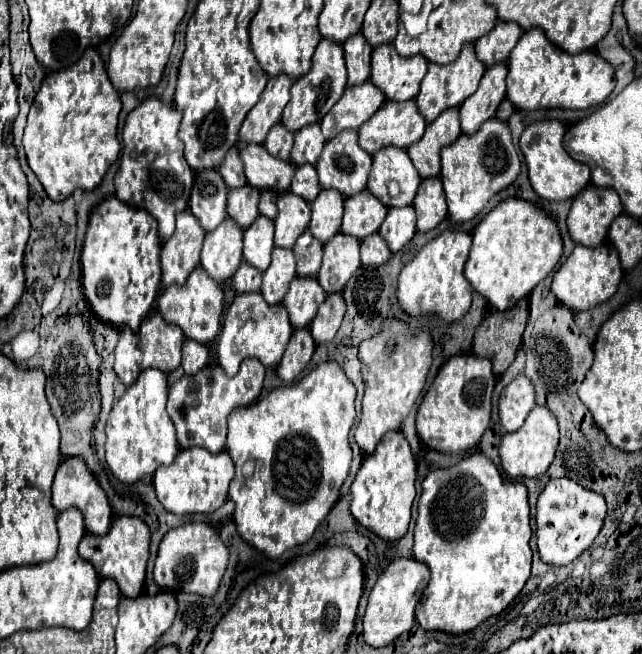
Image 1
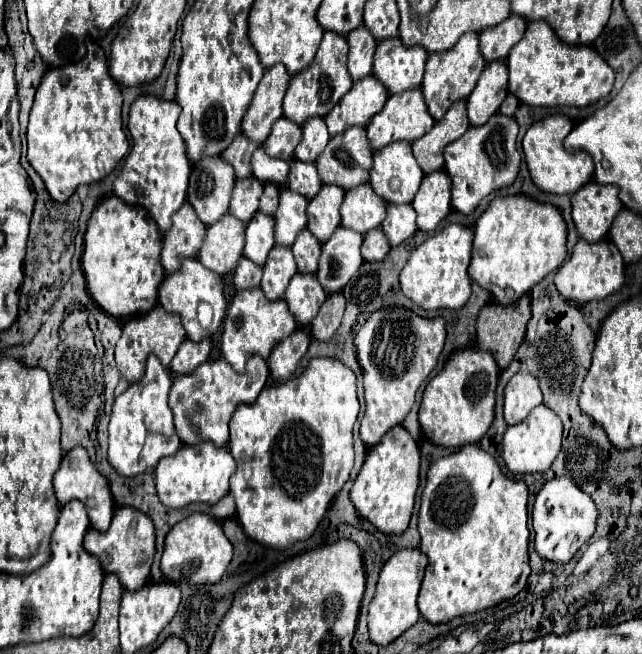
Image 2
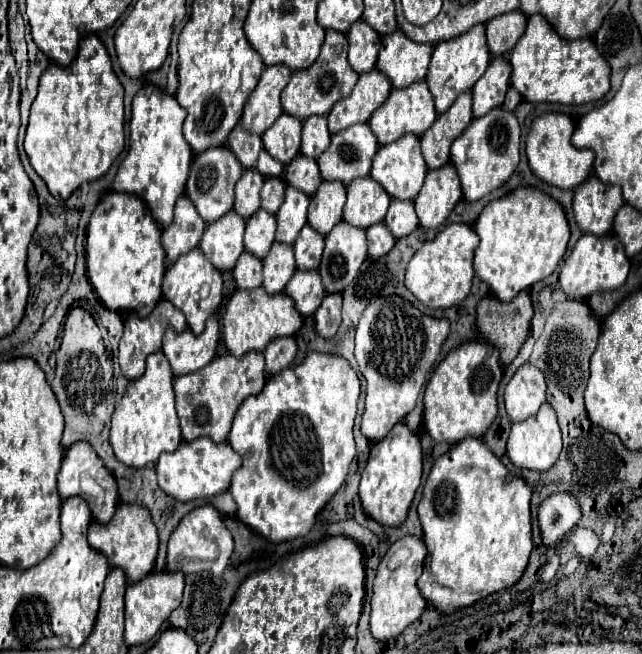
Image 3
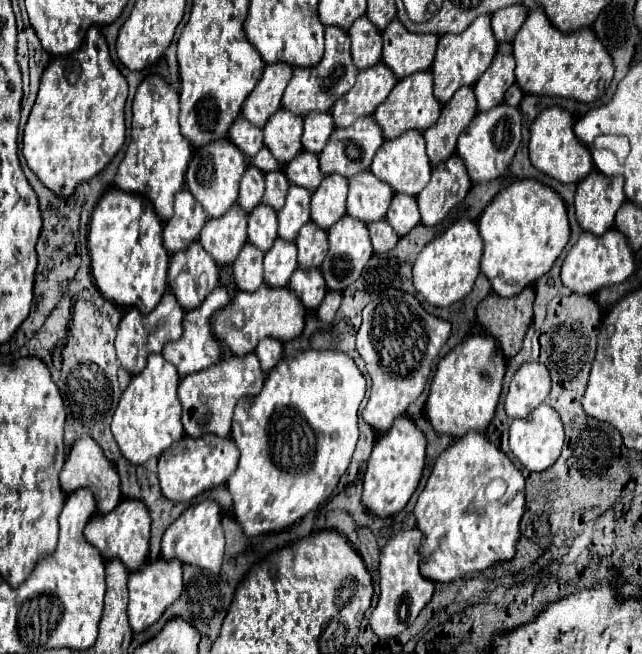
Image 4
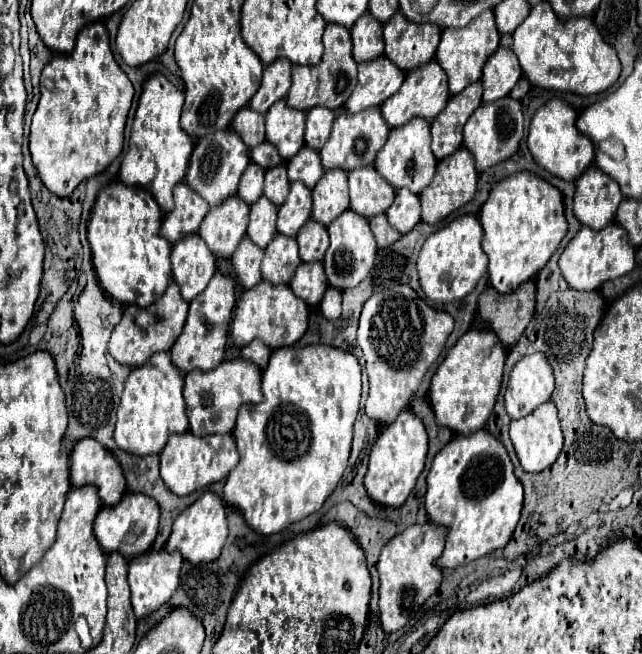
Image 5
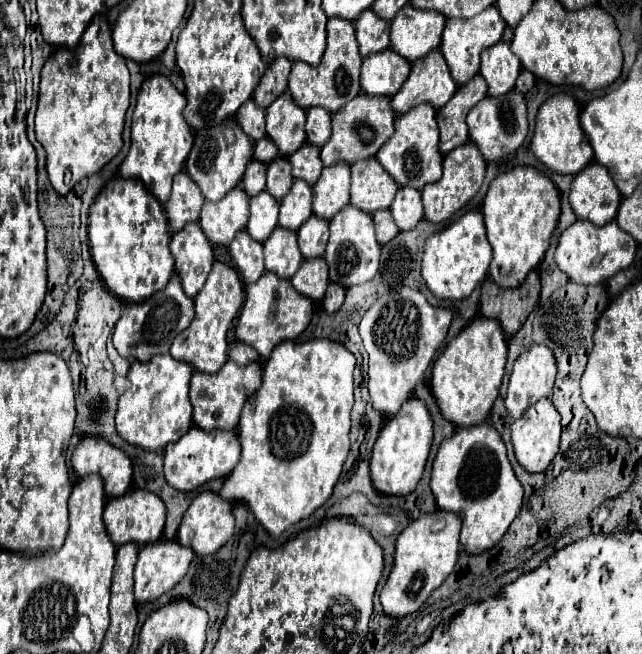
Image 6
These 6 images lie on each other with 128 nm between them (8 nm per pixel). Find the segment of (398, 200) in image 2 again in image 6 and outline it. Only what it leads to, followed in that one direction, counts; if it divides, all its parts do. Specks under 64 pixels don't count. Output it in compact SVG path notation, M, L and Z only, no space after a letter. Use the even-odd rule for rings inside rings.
M418 104L408 112L396 116L394 136L378 150L376 160L398 182L398 186L410 186L422 190L424 184L436 182L442 176L442 154L438 150L440 132L436 122L436 108L430 104Z

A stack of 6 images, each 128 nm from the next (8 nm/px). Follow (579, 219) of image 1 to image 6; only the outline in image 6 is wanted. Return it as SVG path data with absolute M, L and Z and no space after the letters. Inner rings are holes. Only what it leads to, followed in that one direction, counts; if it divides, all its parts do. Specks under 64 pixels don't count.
M590 162L584 170L574 174L568 200L578 218L604 226L612 222L618 212L620 192L616 190L608 168Z

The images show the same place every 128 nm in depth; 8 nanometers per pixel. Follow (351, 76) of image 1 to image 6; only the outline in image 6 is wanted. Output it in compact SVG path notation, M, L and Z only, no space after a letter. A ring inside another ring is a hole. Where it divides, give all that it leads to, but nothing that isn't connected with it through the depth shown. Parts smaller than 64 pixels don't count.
M368 8L356 20L356 40L362 56L382 52L390 46L390 24Z

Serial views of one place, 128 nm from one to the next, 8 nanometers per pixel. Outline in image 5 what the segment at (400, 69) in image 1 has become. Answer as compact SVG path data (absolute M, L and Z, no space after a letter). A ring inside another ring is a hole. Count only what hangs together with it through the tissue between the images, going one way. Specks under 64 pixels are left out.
M398 12L384 24L384 40L384 54L408 72L434 58L440 42L440 26L416 24Z

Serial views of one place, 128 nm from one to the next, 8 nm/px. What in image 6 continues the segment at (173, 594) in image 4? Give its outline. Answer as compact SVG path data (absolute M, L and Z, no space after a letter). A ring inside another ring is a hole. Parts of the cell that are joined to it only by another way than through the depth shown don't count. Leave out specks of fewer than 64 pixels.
M156 540L152 544L146 544L138 552L138 562L134 568L134 596L136 602L150 602L160 598L164 592L172 590L178 580L188 572L188 566L194 558L192 548L182 546L178 540Z

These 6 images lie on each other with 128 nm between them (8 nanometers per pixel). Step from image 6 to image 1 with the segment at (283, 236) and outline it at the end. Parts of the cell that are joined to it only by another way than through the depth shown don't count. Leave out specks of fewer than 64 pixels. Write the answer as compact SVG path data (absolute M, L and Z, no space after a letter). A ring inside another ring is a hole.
M274 248L272 262L262 278L262 294L268 304L280 304L288 292L288 284L296 276L294 252L288 248Z

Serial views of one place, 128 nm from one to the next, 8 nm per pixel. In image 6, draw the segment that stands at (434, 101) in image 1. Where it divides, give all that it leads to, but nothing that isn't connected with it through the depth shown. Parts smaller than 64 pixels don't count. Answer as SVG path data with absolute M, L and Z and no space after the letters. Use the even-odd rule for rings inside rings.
M496 6L486 8L484 12L480 12L480 16L474 16L472 20L446 20L440 50L442 50L442 56L448 62L452 78L458 84L466 84L474 74L478 74L478 70L480 70L480 52L486 50L488 46L500 42L504 28L506 28L504 18L500 16Z

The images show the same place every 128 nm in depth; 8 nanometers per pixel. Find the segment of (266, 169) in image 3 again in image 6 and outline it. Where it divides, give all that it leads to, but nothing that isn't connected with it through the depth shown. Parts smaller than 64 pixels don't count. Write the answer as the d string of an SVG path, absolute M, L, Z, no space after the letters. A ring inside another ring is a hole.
M264 136L262 140L258 140L258 142L254 144L254 158L256 158L256 160L268 164L268 162L272 162L276 156L278 156L278 148L276 148L276 144L274 144L268 136Z

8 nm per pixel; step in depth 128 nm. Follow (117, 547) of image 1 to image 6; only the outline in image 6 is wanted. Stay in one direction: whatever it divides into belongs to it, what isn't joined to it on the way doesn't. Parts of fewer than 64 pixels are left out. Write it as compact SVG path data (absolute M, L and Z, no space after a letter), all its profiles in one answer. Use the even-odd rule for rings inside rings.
M130 488L124 496L110 498L104 510L104 526L116 546L126 544L126 542L136 542L144 546L144 544L160 540L164 532L164 520L166 520L166 508L160 496L142 488Z

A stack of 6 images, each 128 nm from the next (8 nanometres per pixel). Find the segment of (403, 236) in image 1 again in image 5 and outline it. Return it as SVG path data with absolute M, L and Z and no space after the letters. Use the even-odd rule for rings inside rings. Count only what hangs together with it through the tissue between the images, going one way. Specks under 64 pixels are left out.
M400 188L396 192L394 204L386 212L390 224L400 232L406 234L414 228L416 222L420 222L420 198L418 194L410 192L408 188Z

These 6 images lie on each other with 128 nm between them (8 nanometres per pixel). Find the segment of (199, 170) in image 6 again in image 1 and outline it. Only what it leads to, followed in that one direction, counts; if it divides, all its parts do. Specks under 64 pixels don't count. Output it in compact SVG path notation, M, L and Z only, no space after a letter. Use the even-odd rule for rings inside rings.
M212 168L194 174L190 210L194 210L194 216L200 220L206 232L214 230L226 218L226 196L228 186L218 170Z

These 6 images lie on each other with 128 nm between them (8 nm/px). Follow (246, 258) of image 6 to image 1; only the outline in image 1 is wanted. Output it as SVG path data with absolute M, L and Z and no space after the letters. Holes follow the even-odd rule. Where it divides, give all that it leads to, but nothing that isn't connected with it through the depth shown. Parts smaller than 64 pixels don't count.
M242 262L240 268L236 270L236 274L232 276L234 288L240 294L248 294L248 292L260 292L260 284L262 284L262 272L258 268L254 268L248 262Z

